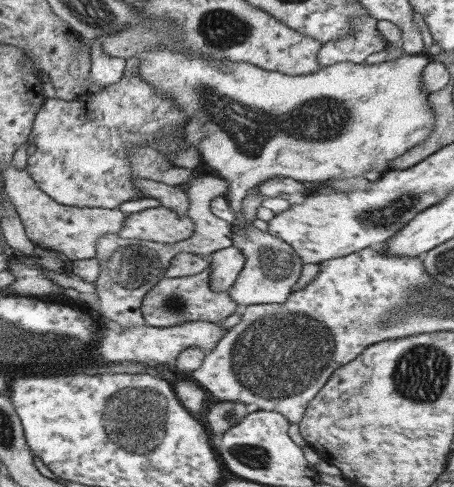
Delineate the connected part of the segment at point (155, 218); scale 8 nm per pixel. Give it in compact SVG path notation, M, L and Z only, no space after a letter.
M157 206L127 215L117 233L119 238L171 244L190 238L193 223L185 214Z

